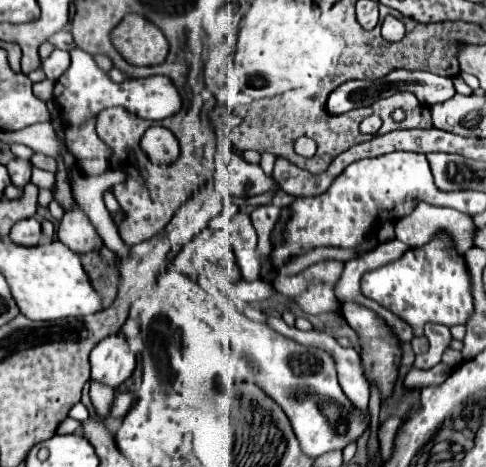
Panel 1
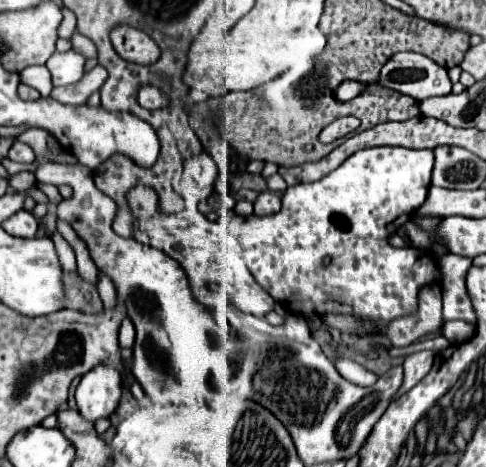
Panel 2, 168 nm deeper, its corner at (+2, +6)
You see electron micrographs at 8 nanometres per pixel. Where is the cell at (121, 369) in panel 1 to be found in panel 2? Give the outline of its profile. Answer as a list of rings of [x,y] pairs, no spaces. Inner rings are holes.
[[[102,365],[86,373],[74,393],[78,413],[90,421],[96,423],[102,417],[110,417],[120,401],[122,385],[120,385],[120,373],[116,369]]]

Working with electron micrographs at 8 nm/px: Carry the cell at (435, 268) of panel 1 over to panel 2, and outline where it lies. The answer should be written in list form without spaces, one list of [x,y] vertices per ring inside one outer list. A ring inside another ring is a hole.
[[[370,147],[370,149],[362,149],[358,153],[354,153],[352,157],[348,157],[338,169],[334,169],[332,173],[328,173],[326,177],[322,177],[320,181],[314,183],[302,183],[302,185],[294,185],[288,187],[282,195],[282,211],[278,211],[276,215],[268,215],[268,217],[256,217],[250,215],[246,217],[236,217],[232,219],[234,229],[236,229],[236,237],[242,245],[242,255],[246,259],[246,265],[250,269],[250,273],[254,275],[254,279],[276,299],[282,301],[282,305],[292,313],[292,315],[300,315],[300,317],[324,317],[324,315],[352,315],[360,321],[370,321],[374,323],[374,327],[370,329],[372,333],[382,333],[386,329],[386,325],[398,317],[410,315],[416,311],[416,303],[418,303],[418,291],[424,285],[430,283],[438,283],[440,281],[440,273],[438,267],[432,259],[430,253],[422,253],[416,247],[406,247],[406,249],[396,249],[388,243],[388,237],[394,235],[406,221],[410,221],[410,215],[414,215],[414,211],[424,203],[428,187],[430,187],[430,175],[432,175],[432,159],[434,159],[434,151],[430,149],[406,149],[406,147]],[[324,257],[330,257],[332,263],[324,265]]]

